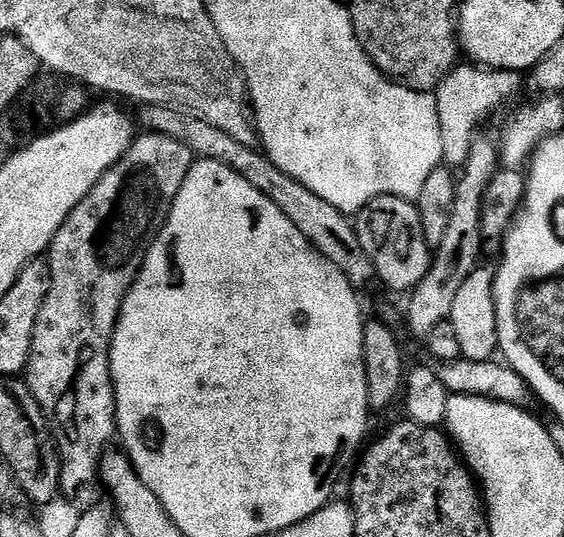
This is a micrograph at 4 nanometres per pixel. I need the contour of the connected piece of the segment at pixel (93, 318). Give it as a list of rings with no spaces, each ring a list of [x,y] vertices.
[[[137,134],[119,161],[96,182],[86,197],[82,197],[70,217],[66,217],[48,246],[48,292],[34,325],[26,382],[52,429],[52,439],[60,455],[61,492],[80,491],[91,479],[93,482],[100,470],[100,458],[111,444],[108,442],[117,438],[116,394],[112,384],[112,362],[108,356],[112,350],[112,335],[126,293],[140,272],[156,234],[164,228],[164,220],[193,162],[193,153],[186,149],[186,145],[165,135]]]

